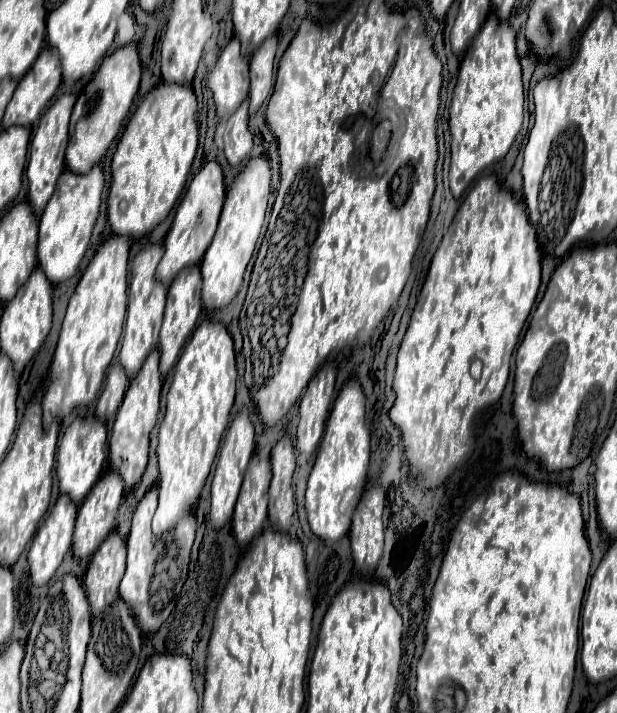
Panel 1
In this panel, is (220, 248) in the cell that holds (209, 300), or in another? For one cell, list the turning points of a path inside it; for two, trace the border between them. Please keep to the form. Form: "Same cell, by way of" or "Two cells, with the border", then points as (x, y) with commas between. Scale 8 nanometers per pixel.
Same cell, by way of (214, 274)

